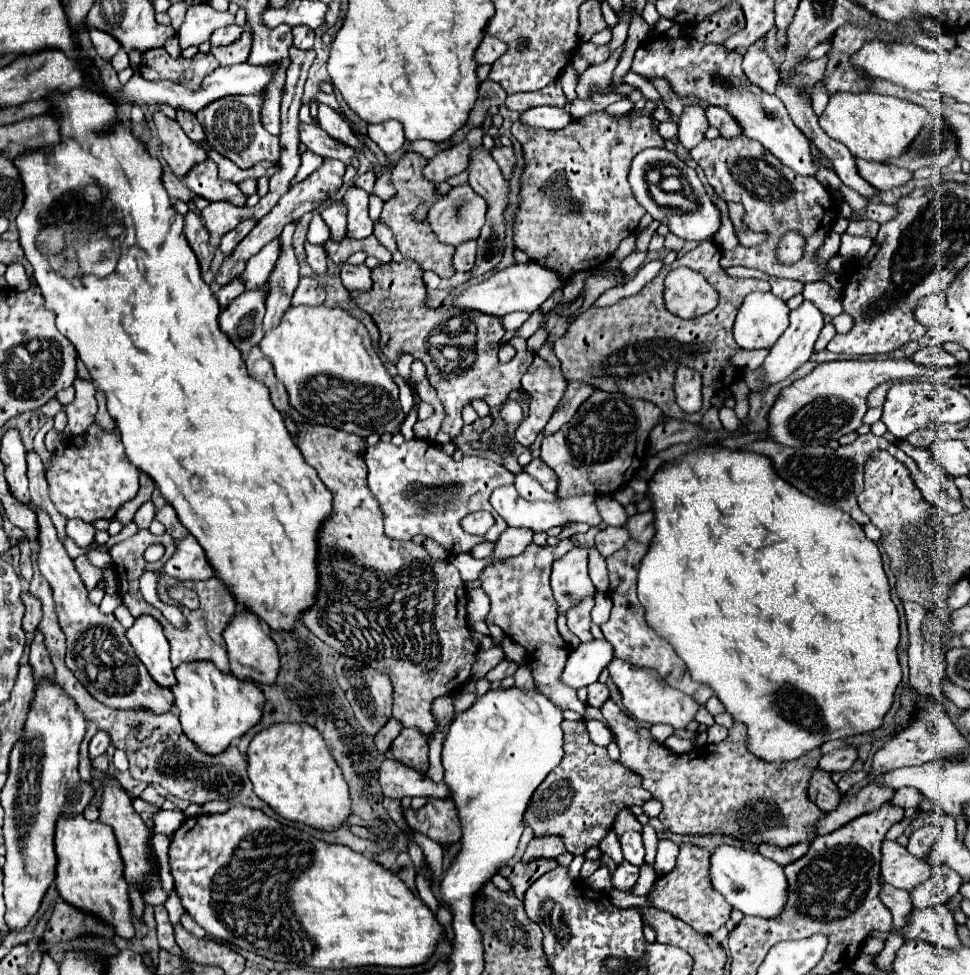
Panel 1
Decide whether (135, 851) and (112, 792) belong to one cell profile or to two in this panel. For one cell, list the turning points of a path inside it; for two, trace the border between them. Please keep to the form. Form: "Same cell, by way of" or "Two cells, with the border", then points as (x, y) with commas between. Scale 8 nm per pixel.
Same cell, by way of (120, 798)

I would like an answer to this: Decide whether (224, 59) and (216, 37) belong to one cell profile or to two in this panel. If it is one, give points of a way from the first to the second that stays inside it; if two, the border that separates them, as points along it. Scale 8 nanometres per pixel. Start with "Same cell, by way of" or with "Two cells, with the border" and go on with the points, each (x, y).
Two cells, with the border (212, 47), (228, 46), (229, 44), (235, 43), (235, 40), (238, 40), (241, 37), (241, 34), (244, 32), (244, 29)

